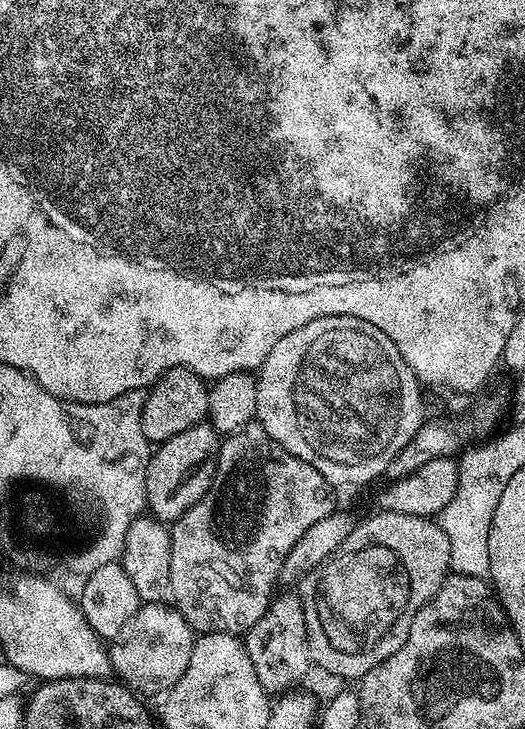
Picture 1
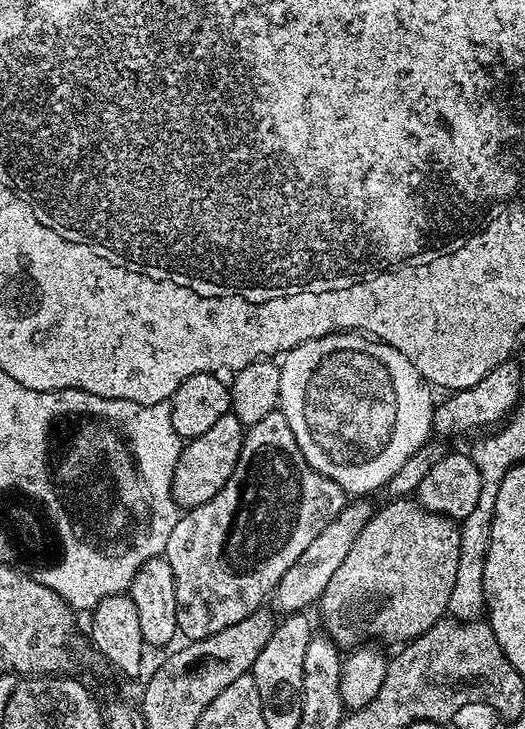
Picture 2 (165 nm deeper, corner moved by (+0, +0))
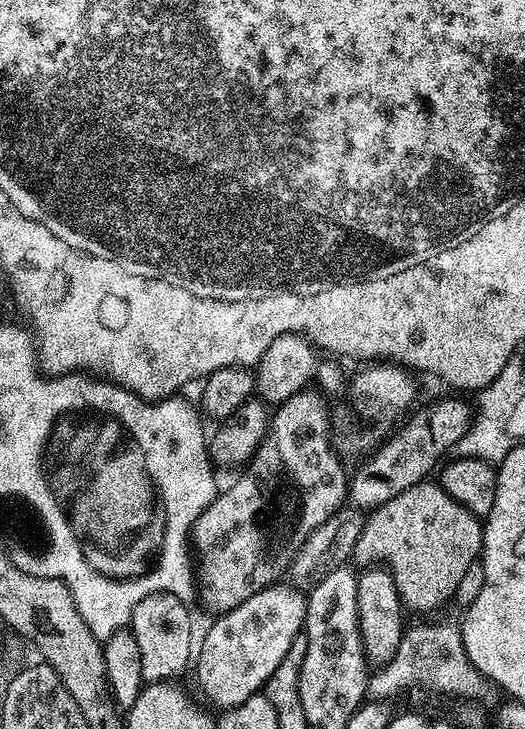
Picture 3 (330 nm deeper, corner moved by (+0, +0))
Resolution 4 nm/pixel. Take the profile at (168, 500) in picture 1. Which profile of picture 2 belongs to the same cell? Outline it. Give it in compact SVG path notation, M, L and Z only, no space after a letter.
M229 412L218 418L205 434L196 436L181 449L172 479L172 497L181 509L187 510L205 504L225 485L240 457L245 431L245 425L234 413Z

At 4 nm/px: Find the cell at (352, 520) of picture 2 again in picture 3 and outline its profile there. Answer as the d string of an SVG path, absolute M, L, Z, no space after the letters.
M277 582L271 588L263 588L258 594L246 598L242 606L213 619L216 621L209 626L204 641L201 644L199 641L195 664L201 686L220 710L246 702L246 698L257 695L263 689L278 662L286 658L290 642L301 635L307 612L307 595L287 588L284 582Z

